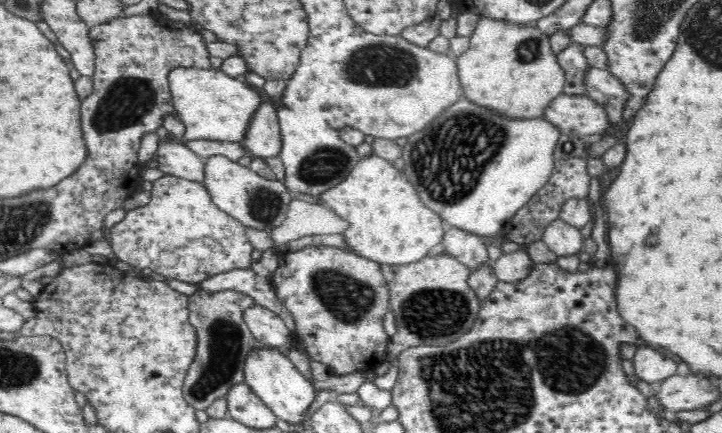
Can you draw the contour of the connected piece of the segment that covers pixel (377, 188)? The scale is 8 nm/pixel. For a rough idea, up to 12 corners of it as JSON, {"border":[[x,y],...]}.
{"border":[[362,157],[319,196],[379,265],[436,253],[447,225],[398,163]]}

